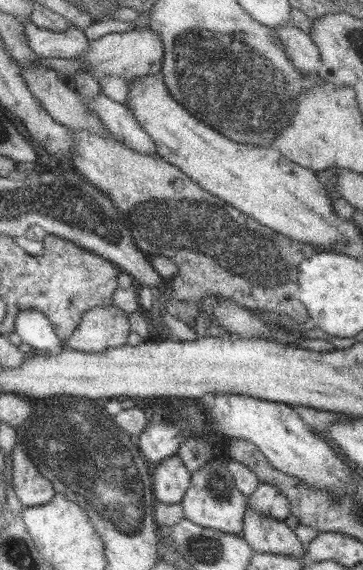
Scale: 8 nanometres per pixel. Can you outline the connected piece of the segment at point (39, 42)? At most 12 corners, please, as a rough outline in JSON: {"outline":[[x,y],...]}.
{"outline":[[23,20],[40,58],[71,59],[89,51],[84,30],[54,32]]}

